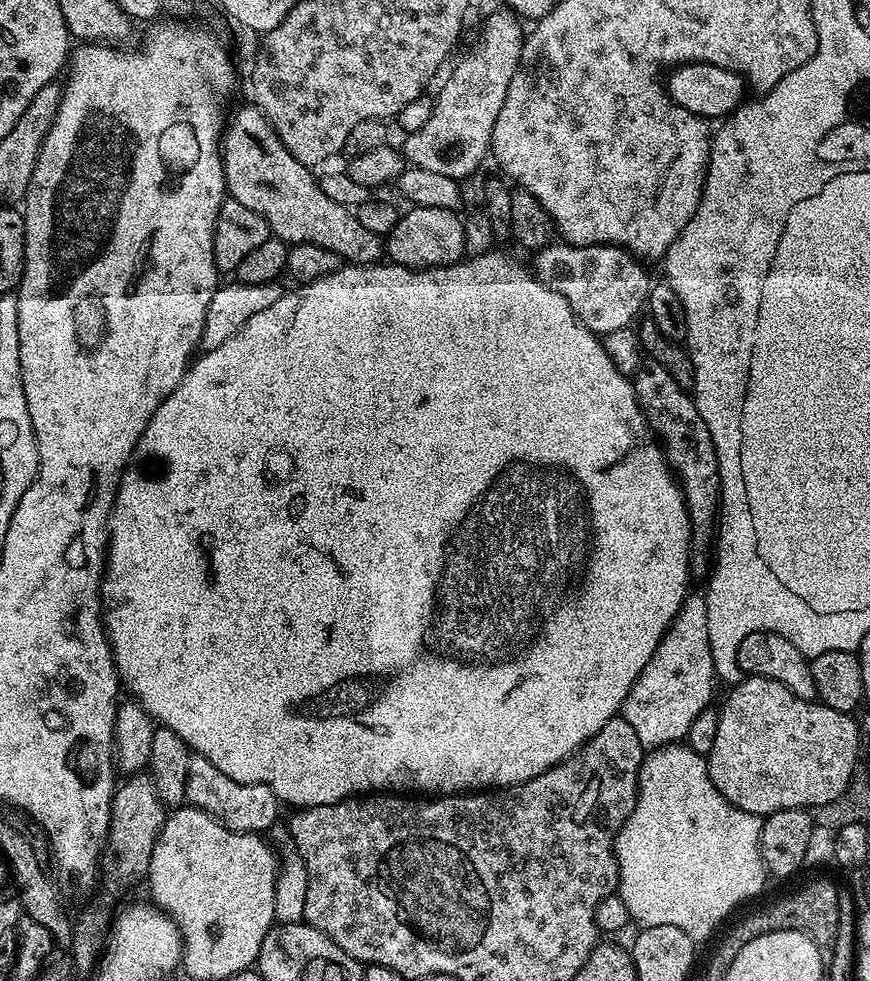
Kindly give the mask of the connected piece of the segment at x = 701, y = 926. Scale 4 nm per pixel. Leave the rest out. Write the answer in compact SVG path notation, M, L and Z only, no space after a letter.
M665 746L651 753L646 766L640 769L639 788L636 793L636 805L631 814L626 818L624 825L616 836L616 865L620 871L618 881L618 895L625 903L626 910L631 919L638 922L637 925L649 928L650 926L678 926L694 942L704 940L728 915L735 904L743 902L747 896L756 896L764 888L764 876L766 869L764 859L760 857L760 826L761 817L750 814L746 810L736 808L714 786L714 782L708 776L708 761L687 746Z

